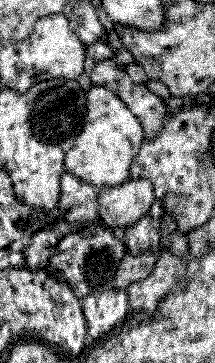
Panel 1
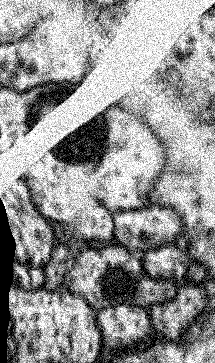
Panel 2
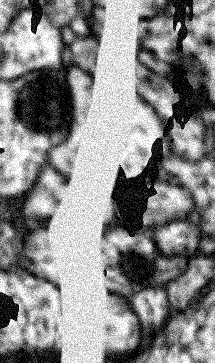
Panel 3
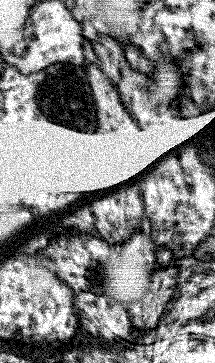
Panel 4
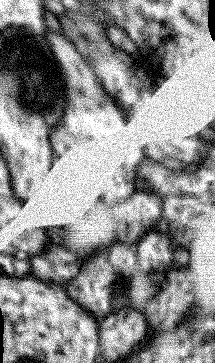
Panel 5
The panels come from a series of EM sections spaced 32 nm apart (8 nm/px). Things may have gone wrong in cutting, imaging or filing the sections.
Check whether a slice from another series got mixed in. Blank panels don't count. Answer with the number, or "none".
none

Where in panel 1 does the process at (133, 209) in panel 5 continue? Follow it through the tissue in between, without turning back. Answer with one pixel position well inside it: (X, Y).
(130, 203)

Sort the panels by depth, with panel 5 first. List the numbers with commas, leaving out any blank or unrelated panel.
5, 4, 3, 2, 1

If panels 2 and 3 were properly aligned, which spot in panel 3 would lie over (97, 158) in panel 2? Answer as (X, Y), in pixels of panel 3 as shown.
(65, 129)

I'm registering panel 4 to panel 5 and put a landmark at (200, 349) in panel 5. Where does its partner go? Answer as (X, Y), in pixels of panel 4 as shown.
(177, 338)

